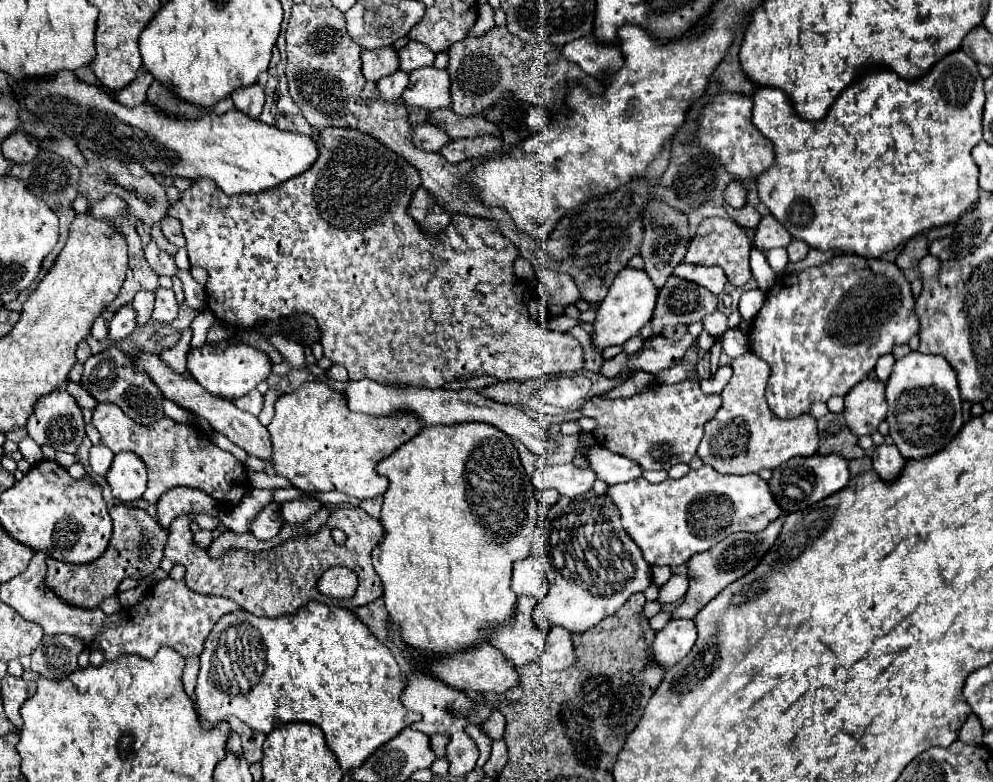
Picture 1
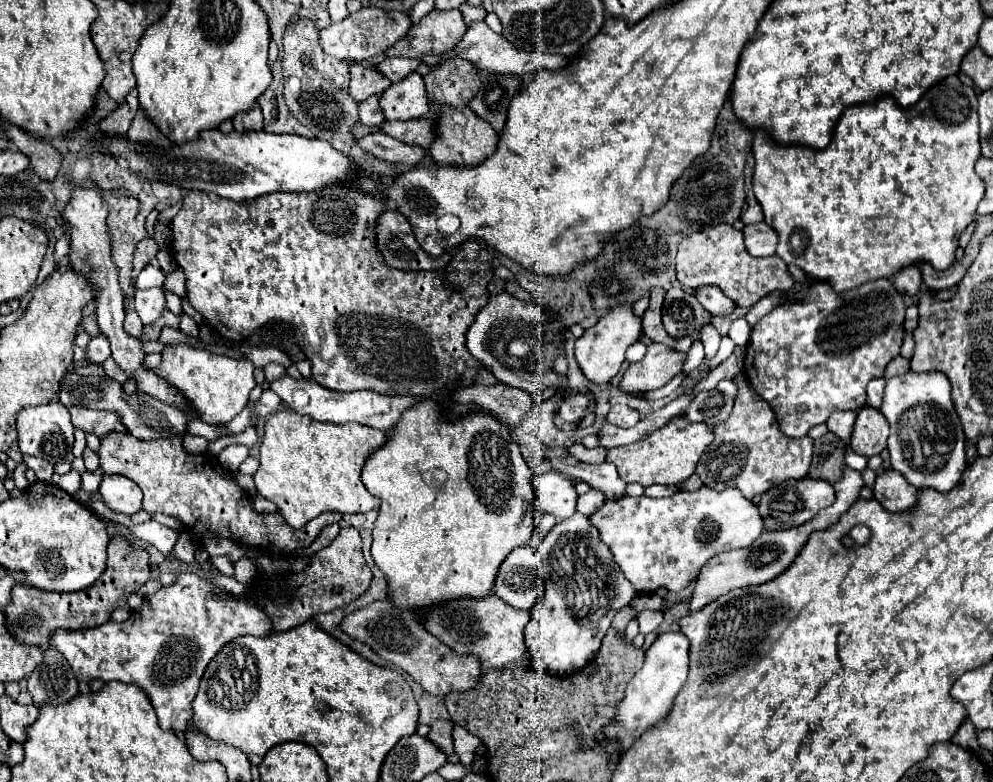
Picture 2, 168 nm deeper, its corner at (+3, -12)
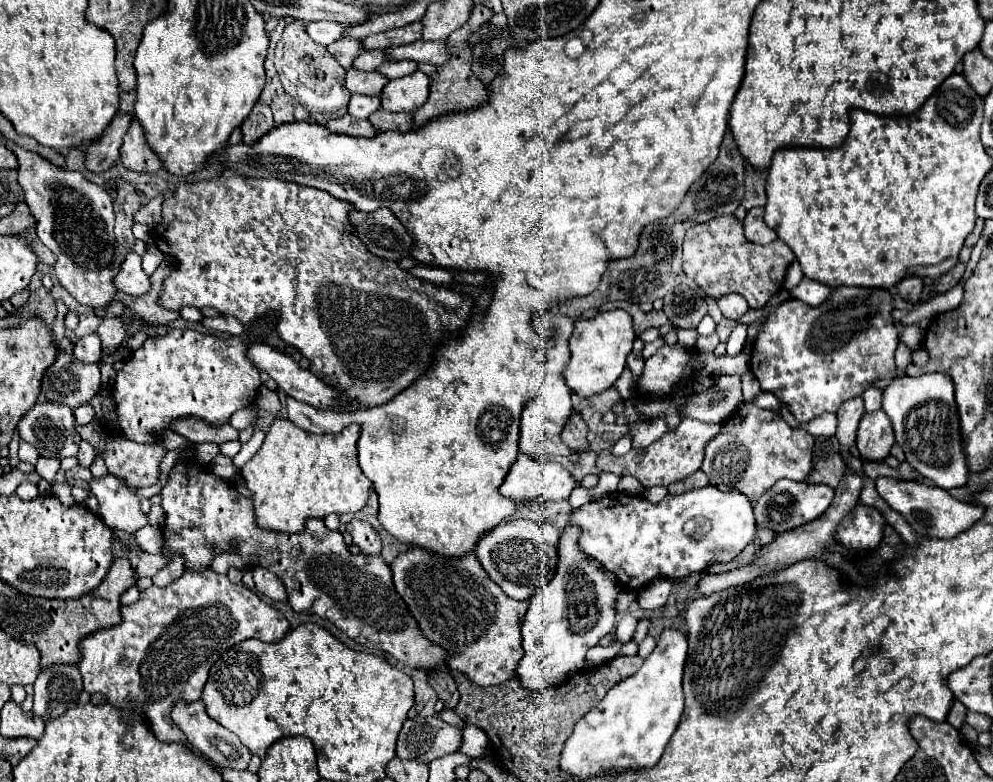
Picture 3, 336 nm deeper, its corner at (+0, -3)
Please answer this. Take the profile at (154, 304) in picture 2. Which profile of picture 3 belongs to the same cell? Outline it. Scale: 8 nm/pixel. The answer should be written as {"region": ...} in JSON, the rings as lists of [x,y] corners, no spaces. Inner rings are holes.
{"region":[[[130,251],[122,263],[122,273],[118,273],[118,289],[132,295],[142,297],[150,291],[150,277],[142,271],[142,257]]]}

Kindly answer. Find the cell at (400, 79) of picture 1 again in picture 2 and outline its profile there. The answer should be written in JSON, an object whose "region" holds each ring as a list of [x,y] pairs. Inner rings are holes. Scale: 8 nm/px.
{"region":[[[371,96],[359,104],[359,122],[361,124],[379,126],[379,122],[383,122],[383,120],[385,120],[385,116],[379,106],[379,96]]]}

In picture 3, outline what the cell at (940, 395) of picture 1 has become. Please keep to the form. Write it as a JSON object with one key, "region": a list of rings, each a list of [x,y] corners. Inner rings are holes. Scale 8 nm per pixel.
{"region":[[[924,373],[920,377],[894,377],[894,381],[884,389],[884,399],[882,399],[882,409],[890,417],[896,443],[906,455],[906,461],[928,481],[942,489],[952,489],[952,487],[962,487],[968,477],[966,469],[966,455],[962,447],[962,433],[960,433],[960,419],[958,419],[958,409],[954,401],[954,385],[946,373]]]}

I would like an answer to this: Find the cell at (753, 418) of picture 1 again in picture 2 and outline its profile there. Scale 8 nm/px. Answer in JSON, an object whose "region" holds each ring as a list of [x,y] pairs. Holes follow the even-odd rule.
{"region":[[[737,374],[735,382],[739,388],[739,396],[735,400],[733,412],[729,420],[713,428],[715,440],[701,454],[697,474],[703,484],[715,488],[717,492],[729,486],[741,490],[743,496],[751,500],[753,496],[761,496],[767,490],[779,486],[779,482],[785,482],[789,478],[805,478],[811,466],[813,440],[809,436],[787,438],[779,430],[771,406],[767,406],[767,402],[759,398],[759,394],[749,386],[747,378],[743,374]]]}

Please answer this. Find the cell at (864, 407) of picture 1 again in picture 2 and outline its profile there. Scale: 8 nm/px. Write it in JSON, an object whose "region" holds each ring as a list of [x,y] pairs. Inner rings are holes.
{"region":[[[865,406],[857,412],[851,436],[851,450],[865,458],[871,458],[875,454],[881,454],[881,450],[887,446],[887,436],[889,424],[883,414],[875,408]]]}

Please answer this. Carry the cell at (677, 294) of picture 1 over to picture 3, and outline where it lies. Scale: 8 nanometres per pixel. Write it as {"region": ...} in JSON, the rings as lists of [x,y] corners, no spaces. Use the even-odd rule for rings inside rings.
{"region":[[[680,285],[664,297],[664,313],[674,327],[696,329],[706,315],[706,295],[696,285]]]}

